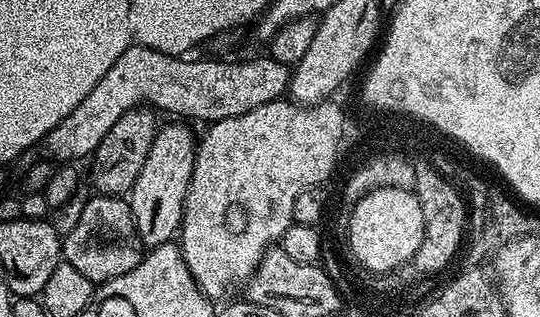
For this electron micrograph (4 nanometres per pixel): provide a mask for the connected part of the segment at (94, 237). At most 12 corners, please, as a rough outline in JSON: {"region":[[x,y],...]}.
{"region":[[95,194],[62,237],[85,278],[117,278],[143,261],[126,199]]}

